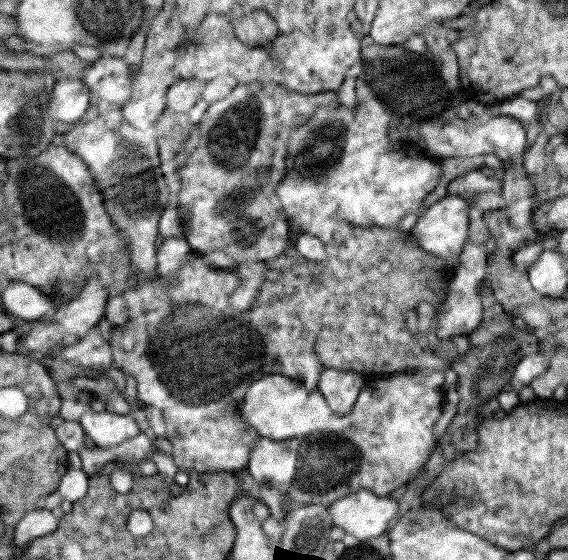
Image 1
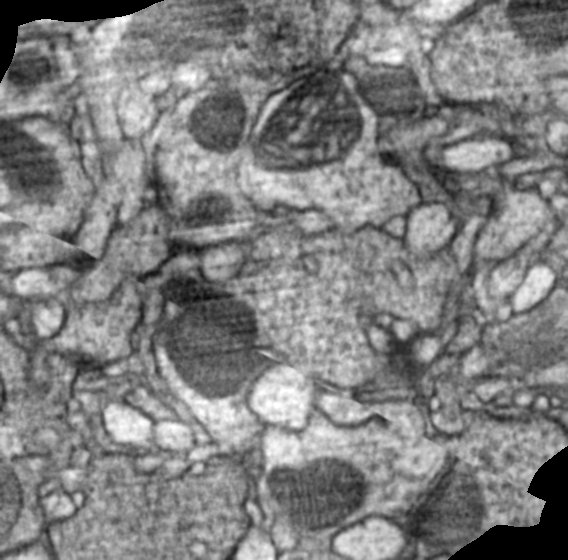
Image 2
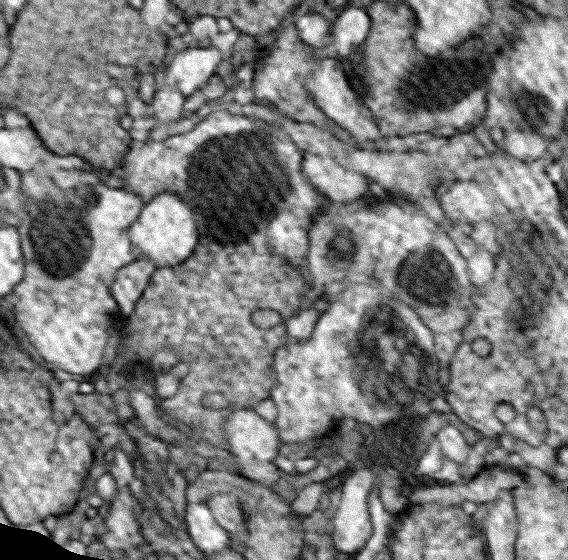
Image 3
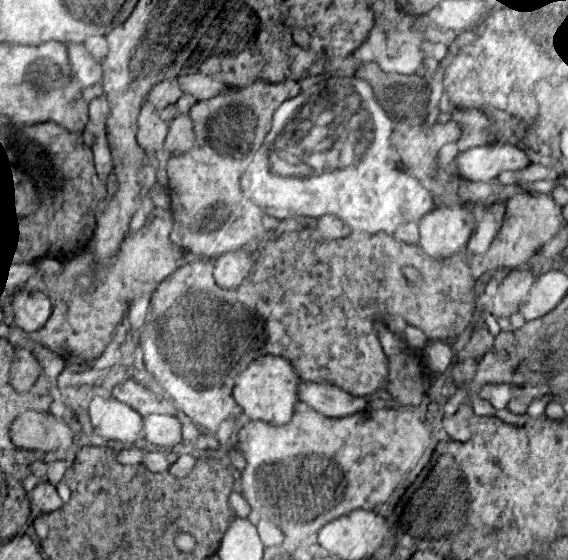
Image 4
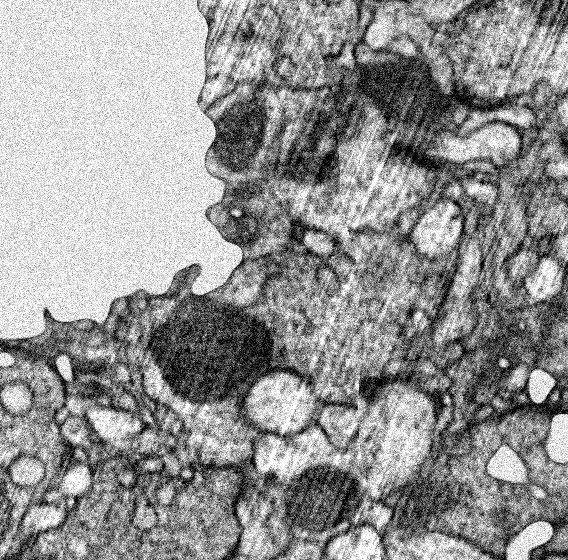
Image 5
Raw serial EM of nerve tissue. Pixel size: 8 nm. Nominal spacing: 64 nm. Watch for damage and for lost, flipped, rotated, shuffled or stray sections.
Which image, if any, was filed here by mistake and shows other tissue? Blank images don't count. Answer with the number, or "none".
none

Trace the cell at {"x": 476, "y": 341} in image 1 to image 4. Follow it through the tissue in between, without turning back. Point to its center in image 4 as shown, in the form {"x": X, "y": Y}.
{"x": 480, "y": 342}

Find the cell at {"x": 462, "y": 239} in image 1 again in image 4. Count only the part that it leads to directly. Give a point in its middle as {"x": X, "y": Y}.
{"x": 444, "y": 230}

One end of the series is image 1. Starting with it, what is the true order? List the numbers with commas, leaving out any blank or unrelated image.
1, 5, 3, 2, 4

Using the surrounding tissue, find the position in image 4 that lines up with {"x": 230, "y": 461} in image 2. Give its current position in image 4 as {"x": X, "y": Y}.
{"x": 216, "y": 454}

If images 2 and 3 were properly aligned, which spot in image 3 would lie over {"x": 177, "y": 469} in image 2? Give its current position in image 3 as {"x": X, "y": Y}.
{"x": 131, "y": 102}

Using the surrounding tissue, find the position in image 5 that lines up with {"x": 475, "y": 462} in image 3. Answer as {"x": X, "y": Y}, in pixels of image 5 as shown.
{"x": 389, "y": 5}

